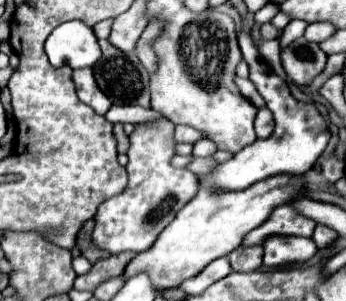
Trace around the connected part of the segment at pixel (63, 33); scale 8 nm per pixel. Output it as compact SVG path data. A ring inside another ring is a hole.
M64 22L46 40L46 54L52 66L88 68L100 60L102 52L94 30L86 22Z

